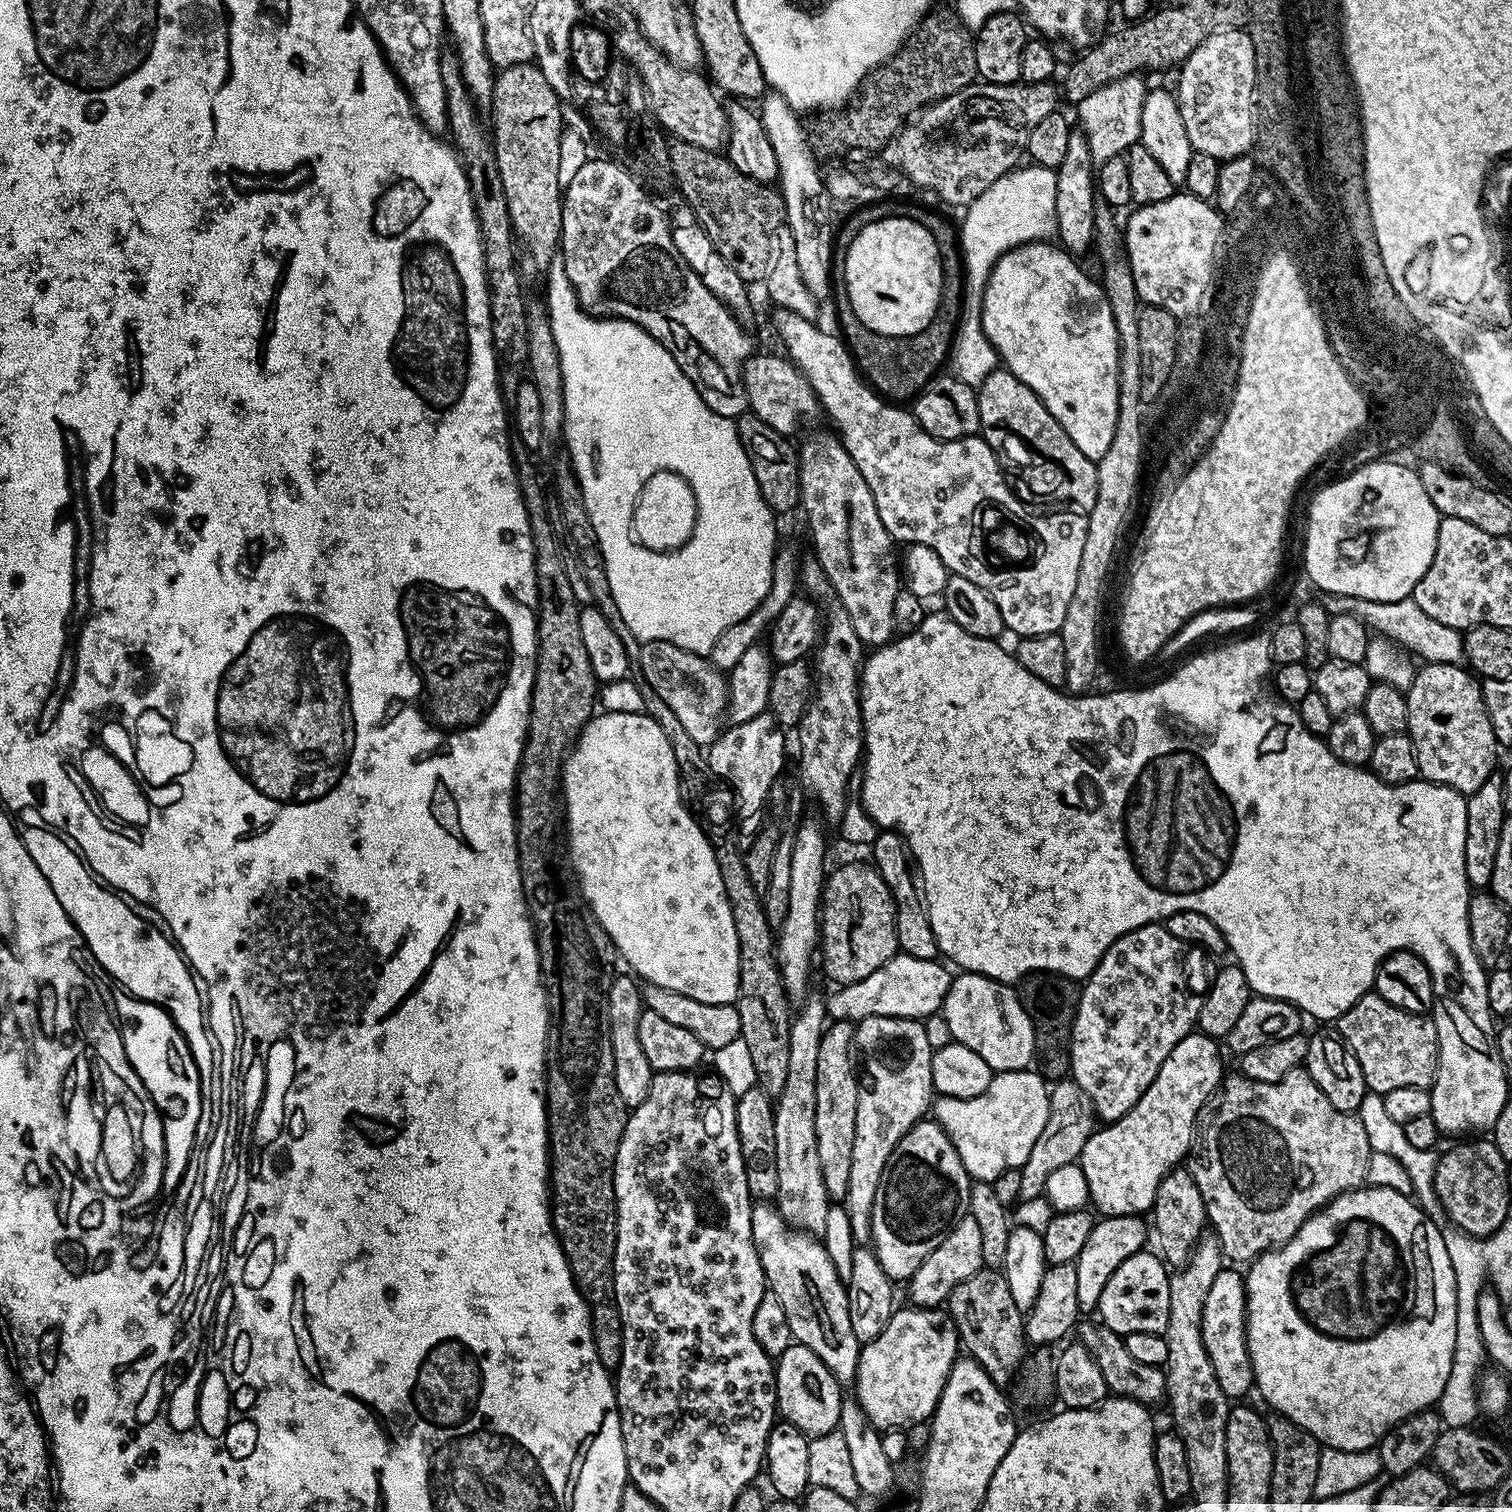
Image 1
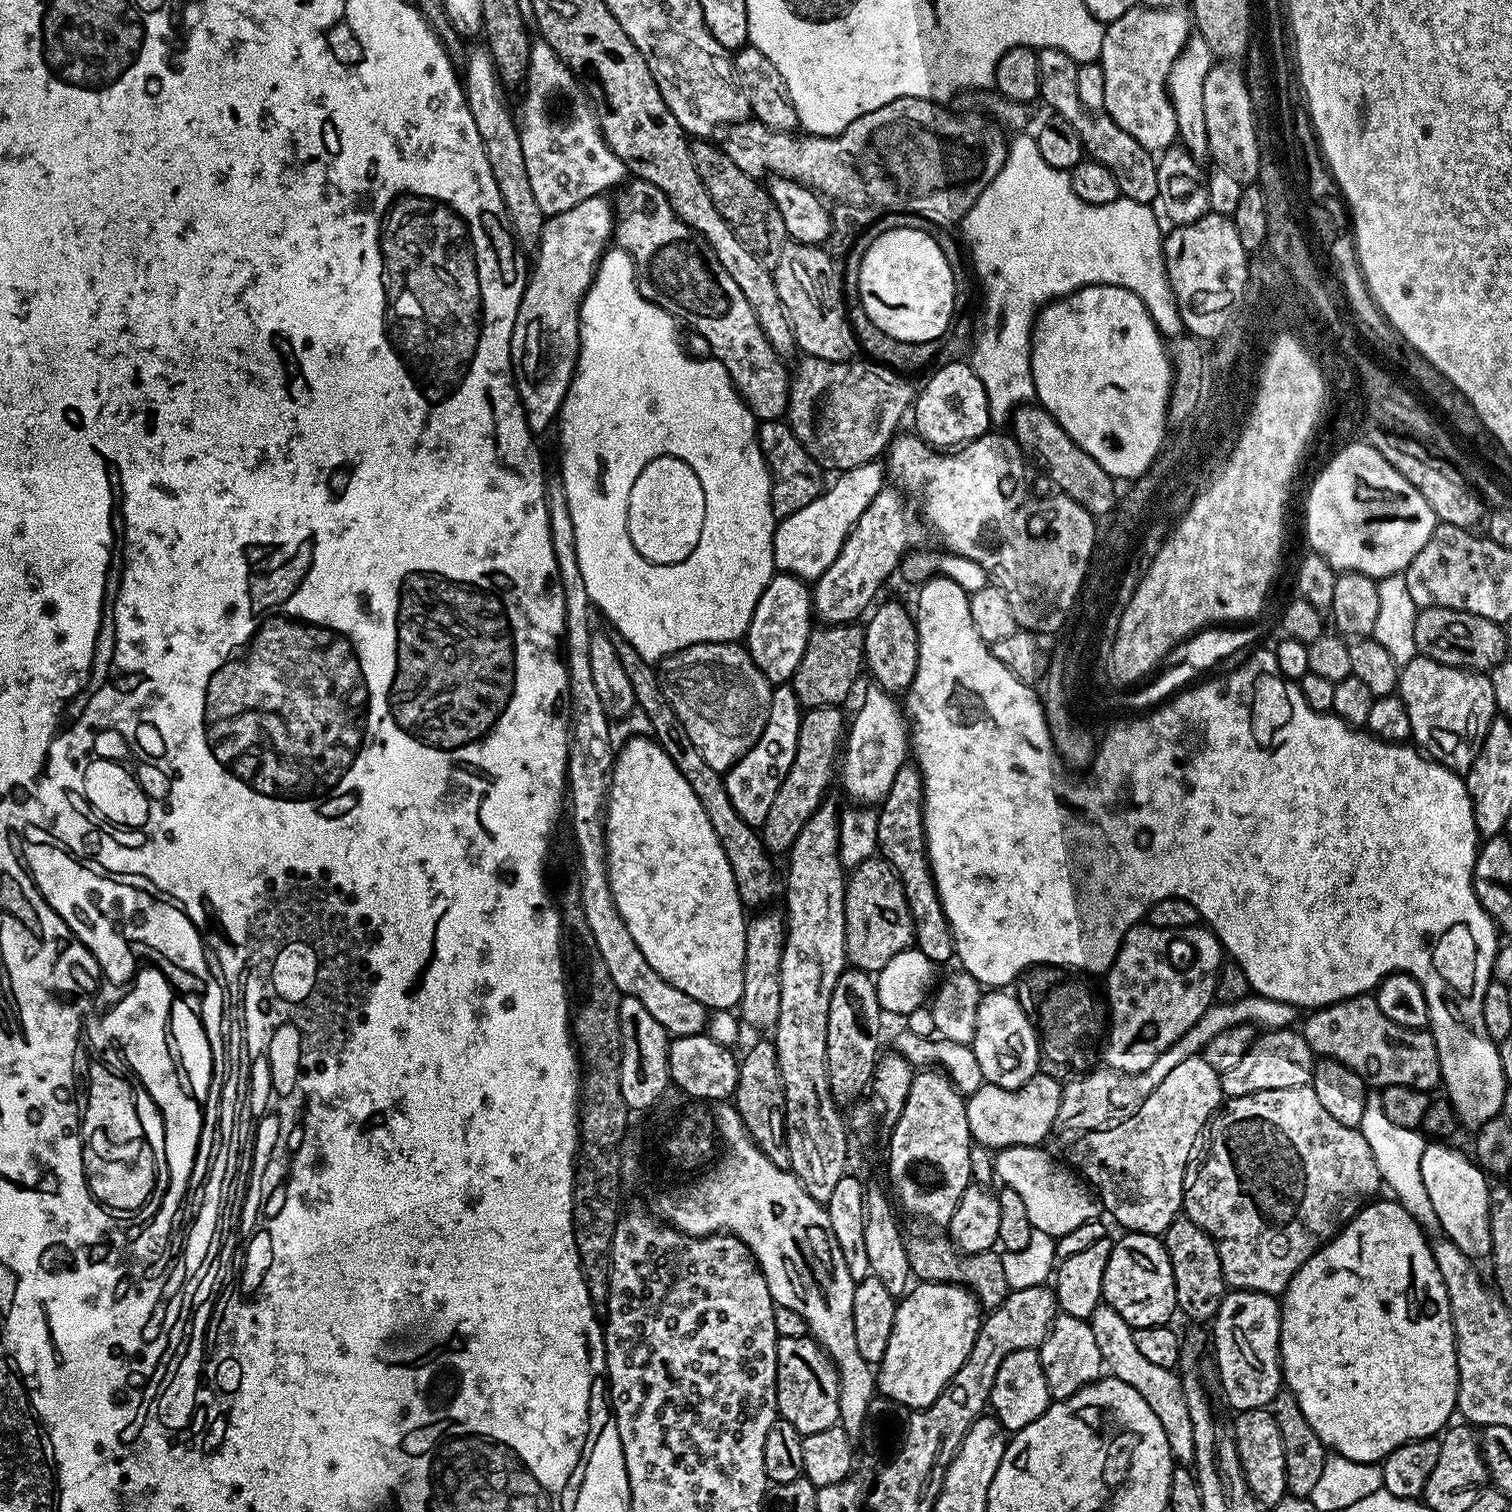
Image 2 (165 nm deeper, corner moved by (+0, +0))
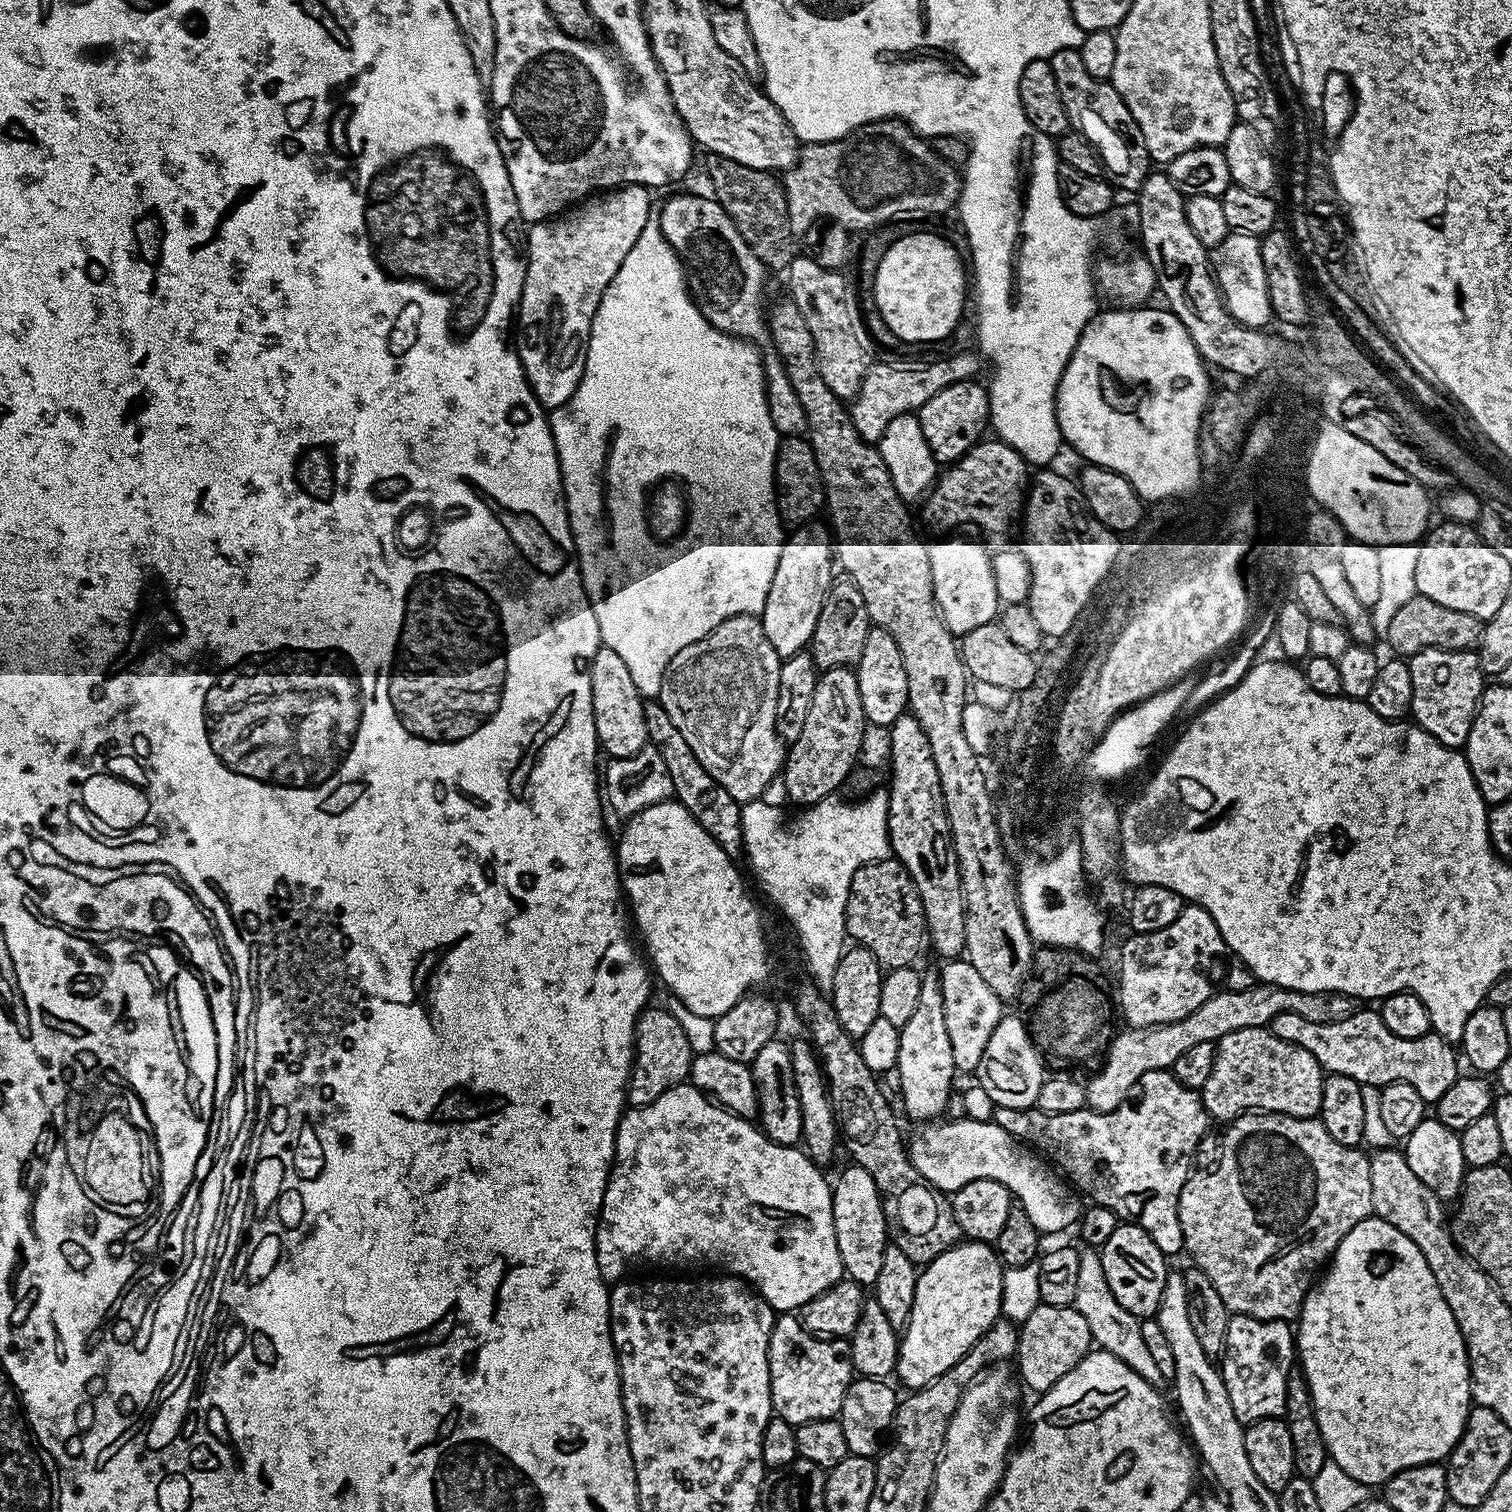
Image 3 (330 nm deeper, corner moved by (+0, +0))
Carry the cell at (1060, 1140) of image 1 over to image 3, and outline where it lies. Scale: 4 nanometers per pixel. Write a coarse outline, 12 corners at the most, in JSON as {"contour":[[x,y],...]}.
{"contour":[[1259,982],[1217,991],[1194,1014],[1113,1035],[1087,1107],[1114,1110],[1142,1074],[1182,1050],[1278,1014],[1329,1024],[1357,1001]]}

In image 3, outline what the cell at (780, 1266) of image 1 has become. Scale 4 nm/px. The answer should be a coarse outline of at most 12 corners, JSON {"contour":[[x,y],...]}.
{"contour":[[685,1082],[616,1131],[596,1221],[798,1310],[844,1276],[833,1185]]}

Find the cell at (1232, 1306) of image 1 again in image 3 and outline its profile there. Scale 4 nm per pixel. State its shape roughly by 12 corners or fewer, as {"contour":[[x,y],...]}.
{"contour":[[1229,1315],[1222,1375],[1241,1424],[1283,1417],[1289,1321]]}

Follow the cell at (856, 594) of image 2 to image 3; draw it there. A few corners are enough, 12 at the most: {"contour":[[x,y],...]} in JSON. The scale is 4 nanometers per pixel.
{"contour":[[981,439],[927,493],[934,527],[996,540],[1030,492],[1030,466]]}

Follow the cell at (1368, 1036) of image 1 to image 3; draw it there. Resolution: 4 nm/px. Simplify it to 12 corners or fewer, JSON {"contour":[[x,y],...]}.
{"contour":[[1376,1010],[1329,1024],[1278,1014],[1270,1030],[1361,1086],[1409,1084],[1425,1102],[1458,1075],[1435,1034],[1386,1030]]}

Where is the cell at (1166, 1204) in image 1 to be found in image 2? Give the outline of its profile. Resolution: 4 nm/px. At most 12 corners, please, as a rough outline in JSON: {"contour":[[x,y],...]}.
{"contour":[[1183,1214],[1162,1239],[1179,1315],[1211,1321],[1226,1291],[1216,1241]]}

